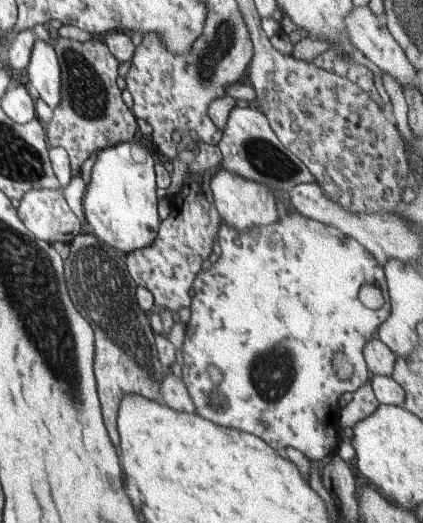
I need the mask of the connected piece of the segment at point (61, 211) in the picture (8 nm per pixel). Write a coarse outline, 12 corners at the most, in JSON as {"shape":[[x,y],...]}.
{"shape":[[30,189],[17,209],[42,241],[69,244],[78,216],[62,189]]}

